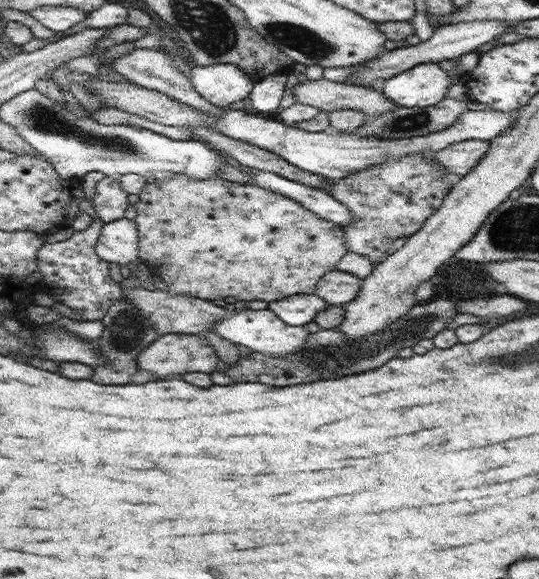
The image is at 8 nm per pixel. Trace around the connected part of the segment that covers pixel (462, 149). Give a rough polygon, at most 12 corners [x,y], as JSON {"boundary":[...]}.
{"boundary":[[463,140],[435,152],[433,162],[463,178],[489,142]]}

